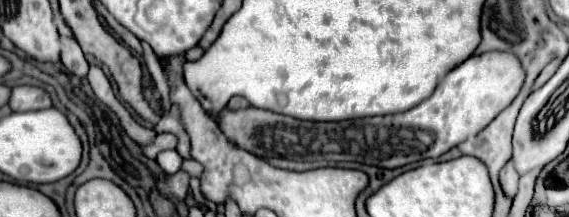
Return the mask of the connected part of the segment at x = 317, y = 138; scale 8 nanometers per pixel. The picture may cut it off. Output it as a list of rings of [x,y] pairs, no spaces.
[[[481,53],[451,69],[445,81],[433,91],[429,99],[417,107],[383,117],[365,117],[339,123],[301,121],[265,109],[223,109],[219,113],[219,129],[237,147],[257,157],[285,157],[295,161],[357,161],[383,169],[395,169],[417,163],[429,157],[439,157],[477,135],[491,123],[521,91],[525,71],[513,53]]]

